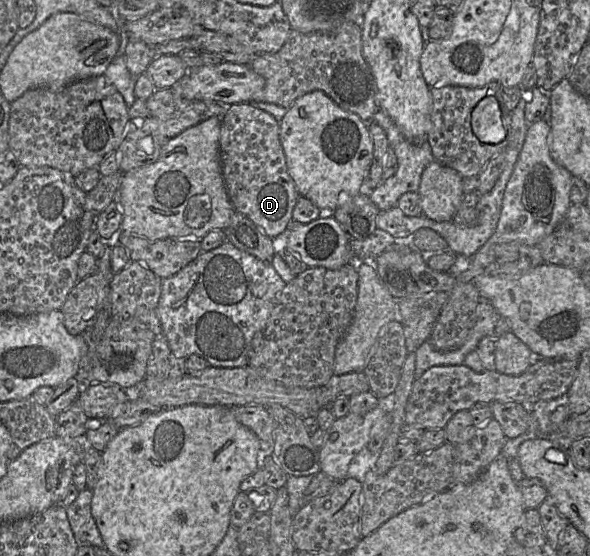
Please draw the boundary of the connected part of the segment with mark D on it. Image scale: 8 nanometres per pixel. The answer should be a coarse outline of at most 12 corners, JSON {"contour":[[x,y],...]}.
{"contour":[[248,103],[221,117],[234,209],[271,239],[301,195],[279,123]]}

